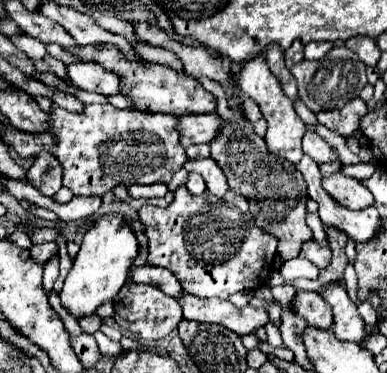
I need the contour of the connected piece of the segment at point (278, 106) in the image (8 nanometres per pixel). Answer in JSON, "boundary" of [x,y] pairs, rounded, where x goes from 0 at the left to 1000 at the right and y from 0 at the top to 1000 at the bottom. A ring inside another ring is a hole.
{"boundary":[[[677,145],[630,172],[625,193],[615,198],[615,236],[672,284],[672,295],[677,295],[687,327],[693,327],[693,354],[682,365],[682,375],[693,386],[693,402],[703,413],[724,418],[724,424],[739,424],[755,440],[770,440],[786,418],[780,365],[791,354],[791,332],[760,300],[755,273],[744,263],[734,263],[734,252],[724,252],[724,220],[713,220],[713,204],[693,188],[693,172],[682,166]]]}

